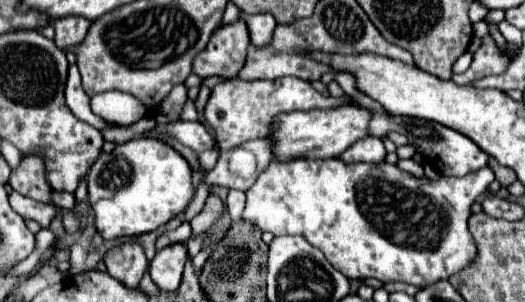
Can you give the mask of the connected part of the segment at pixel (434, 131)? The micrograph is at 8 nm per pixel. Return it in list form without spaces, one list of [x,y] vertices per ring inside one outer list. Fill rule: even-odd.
[[[369,109],[371,113],[371,121],[369,121],[369,127],[367,127],[367,133],[371,137],[387,137],[391,131],[395,133],[401,133],[405,135],[411,143],[419,145],[425,153],[425,157],[429,157],[435,167],[439,169],[439,173],[443,175],[449,175],[449,177],[463,177],[471,171],[479,171],[487,165],[489,161],[489,155],[483,153],[469,137],[461,135],[459,131],[453,131],[445,125],[439,125],[439,123],[433,123],[433,121],[427,121],[427,119],[415,119],[415,117],[397,117],[397,115],[389,115],[389,113],[381,113],[381,111],[373,111]]]

